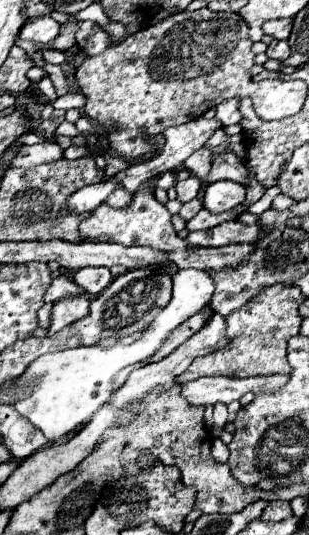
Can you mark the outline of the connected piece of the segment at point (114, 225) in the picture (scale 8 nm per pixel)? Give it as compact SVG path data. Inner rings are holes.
M141 187L135 191L135 197L129 207L125 209L111 209L109 205L99 205L87 221L79 227L83 239L95 239L95 237L107 237L109 241L121 243L121 245L141 245L151 249L161 249L169 253L169 261L173 261L179 269L185 267L197 267L197 269L231 269L233 265L239 265L249 253L253 253L253 245L227 245L227 247L197 247L193 249L187 245L185 239L181 239L173 225L171 225L171 213L161 205L151 187Z

